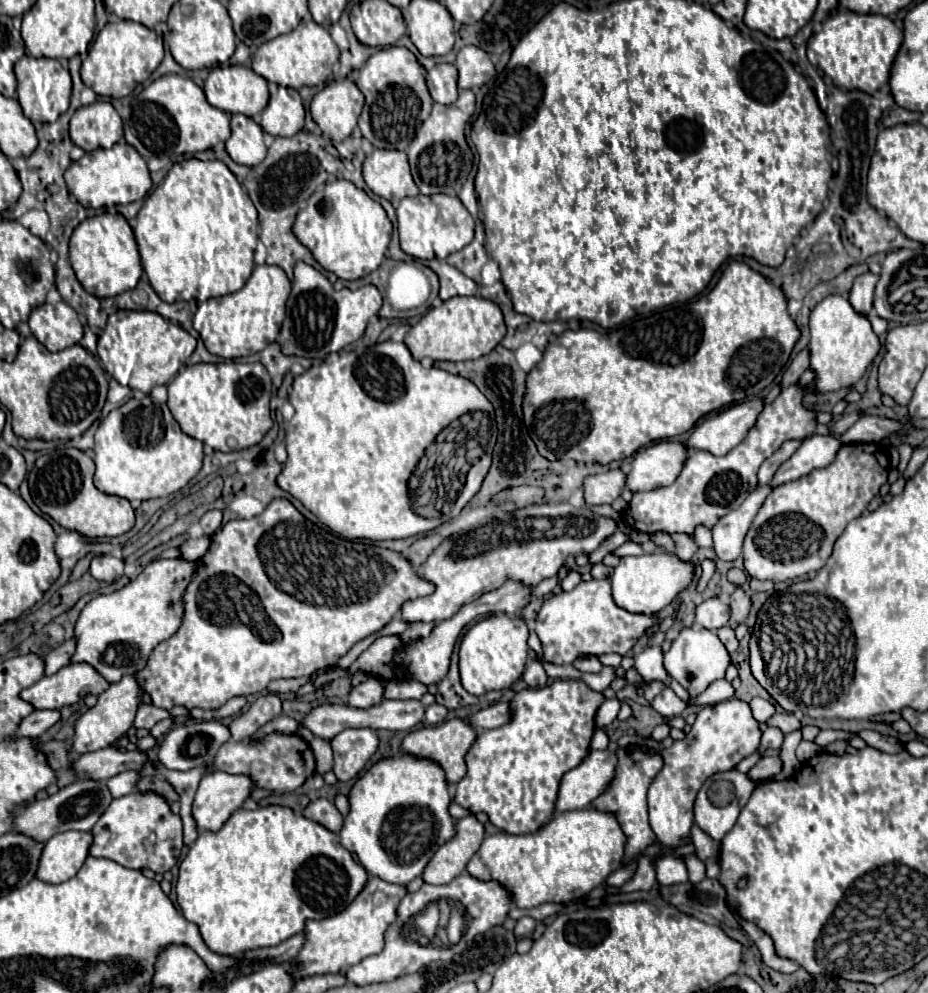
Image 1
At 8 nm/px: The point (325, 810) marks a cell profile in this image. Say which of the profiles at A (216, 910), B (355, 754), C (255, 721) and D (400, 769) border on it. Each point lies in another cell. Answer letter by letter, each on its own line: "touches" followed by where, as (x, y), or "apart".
A: touches (319, 824)
B: apart
C: apart
D: touches (343, 824)

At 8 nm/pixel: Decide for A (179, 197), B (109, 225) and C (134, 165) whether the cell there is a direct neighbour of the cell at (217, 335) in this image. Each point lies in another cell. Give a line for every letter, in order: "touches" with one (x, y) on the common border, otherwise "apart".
A: touches (230, 292)
B: apart
C: apart

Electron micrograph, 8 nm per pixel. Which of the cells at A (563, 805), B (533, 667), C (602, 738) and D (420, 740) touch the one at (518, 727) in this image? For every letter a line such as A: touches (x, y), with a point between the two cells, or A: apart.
A: touches (563, 774)
B: touches (539, 687)
C: touches (591, 738)
D: touches (464, 760)

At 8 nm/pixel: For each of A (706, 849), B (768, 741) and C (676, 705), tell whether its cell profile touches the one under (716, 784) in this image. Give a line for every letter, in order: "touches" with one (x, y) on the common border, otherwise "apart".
A: touches (706, 833)
B: apart
C: apart

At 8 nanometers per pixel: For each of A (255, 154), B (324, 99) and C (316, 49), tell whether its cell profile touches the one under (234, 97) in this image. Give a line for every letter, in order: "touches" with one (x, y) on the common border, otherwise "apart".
A: touches (244, 115)
B: apart
C: touches (260, 74)

